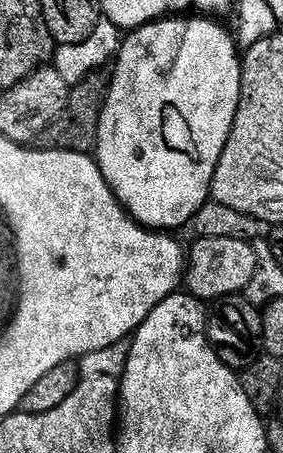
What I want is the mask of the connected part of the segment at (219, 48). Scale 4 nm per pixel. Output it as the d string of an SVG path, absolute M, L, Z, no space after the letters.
M168 17L158 19L155 23L146 23L143 27L136 27L131 35L122 40L119 45L119 53L113 60L115 72L111 75L111 88L108 86L103 101L103 112L99 118L99 128L93 148L93 158L99 164L105 181L111 187L111 192L117 197L117 201L127 210L127 214L141 227L164 233L174 232L174 227L183 227L194 220L195 215L211 199L211 182L213 173L217 169L217 161L225 149L225 141L229 141L229 133L233 129L233 117L237 117L237 105L241 97L241 51L233 38L232 32L222 27L222 22L211 17L195 17L199 19L187 19L191 17Z

